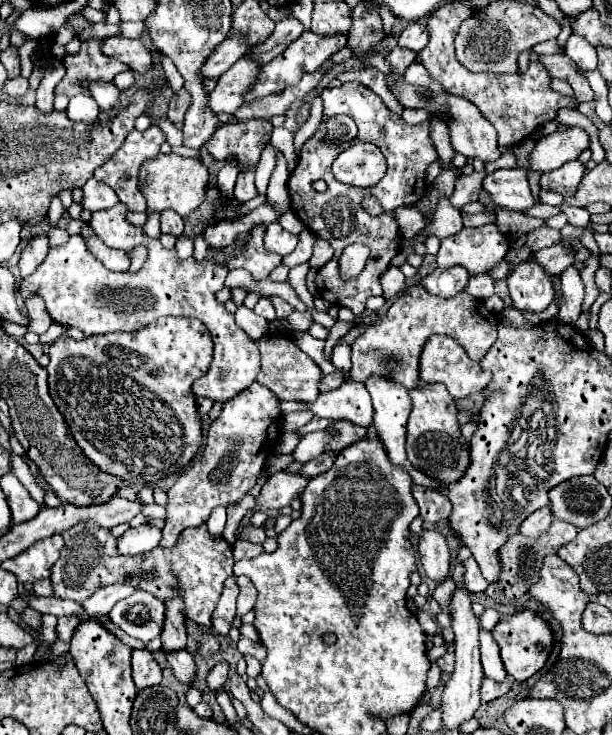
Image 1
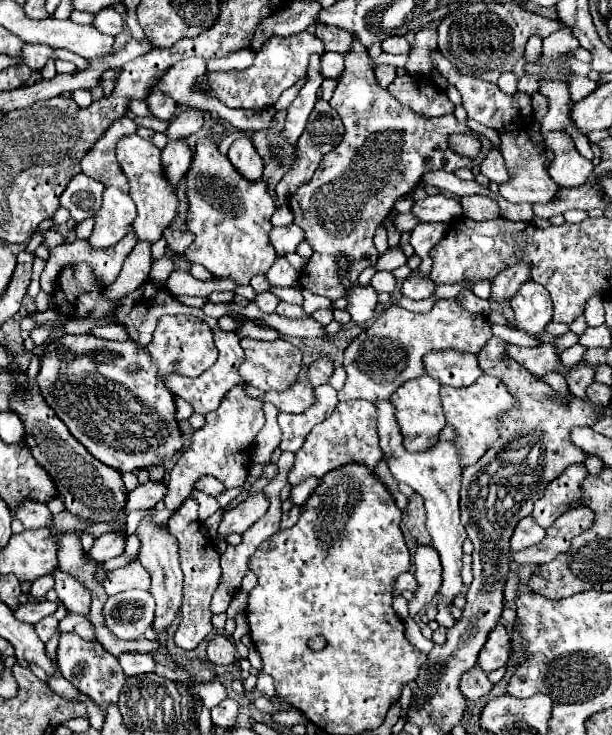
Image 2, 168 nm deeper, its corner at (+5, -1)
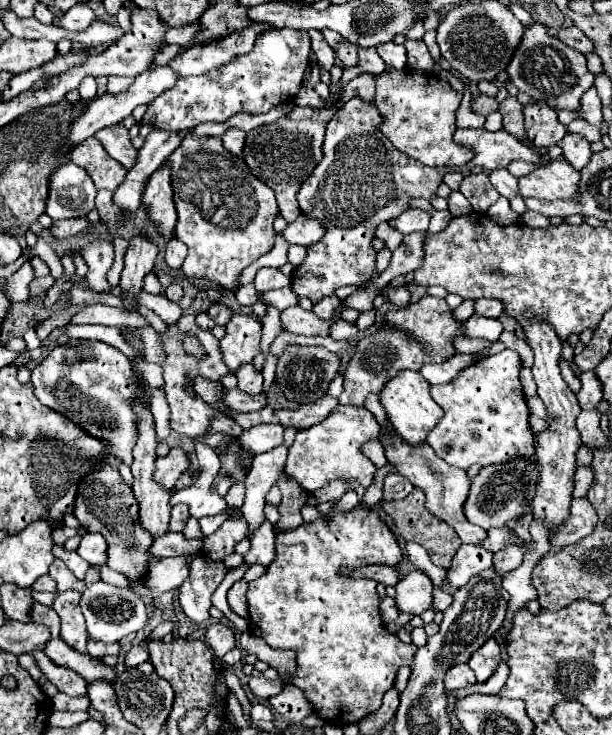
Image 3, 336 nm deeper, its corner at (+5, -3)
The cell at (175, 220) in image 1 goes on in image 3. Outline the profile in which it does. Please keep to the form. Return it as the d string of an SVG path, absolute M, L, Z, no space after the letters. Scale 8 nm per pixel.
M171 238L167 248L165 248L165 264L169 268L181 268L183 260L185 260L185 254L187 254L187 248L183 242L179 242L177 238Z

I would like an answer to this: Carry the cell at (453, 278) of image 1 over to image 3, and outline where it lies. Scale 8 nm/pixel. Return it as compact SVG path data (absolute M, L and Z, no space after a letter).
M401 286L397 290L389 290L387 292L387 298L389 302L395 306L395 308L403 308L403 306L409 306L411 304L411 294L407 290L407 286Z

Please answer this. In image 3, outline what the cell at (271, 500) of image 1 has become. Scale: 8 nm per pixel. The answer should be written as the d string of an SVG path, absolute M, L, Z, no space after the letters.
M231 518L225 520L219 530L203 540L203 552L211 560L223 560L235 552L235 544L247 536L247 522L245 518Z

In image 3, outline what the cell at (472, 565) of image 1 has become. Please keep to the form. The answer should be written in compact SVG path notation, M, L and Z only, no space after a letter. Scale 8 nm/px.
M461 544L457 554L451 560L451 566L447 570L447 584L451 588L465 586L475 574L491 568L493 552L483 546L469 546Z

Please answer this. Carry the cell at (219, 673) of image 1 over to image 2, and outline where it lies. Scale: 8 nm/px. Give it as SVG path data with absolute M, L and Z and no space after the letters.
M217 634L217 636L211 638L211 642L207 646L207 656L209 656L209 662L213 662L215 666L233 664L233 660L235 660L235 644L227 636Z

